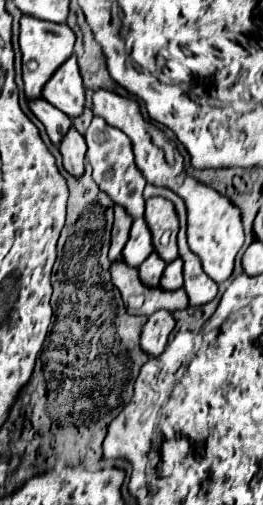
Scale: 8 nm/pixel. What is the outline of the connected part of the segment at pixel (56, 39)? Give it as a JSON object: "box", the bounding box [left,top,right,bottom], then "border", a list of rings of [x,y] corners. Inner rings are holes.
{"box":[19,16,75,98],"border":[[[21,16],[21,26],[19,26],[19,44],[23,52],[23,82],[25,82],[25,96],[39,98],[45,82],[53,76],[53,72],[73,54],[73,44],[75,44],[75,34],[67,24],[49,24],[45,20],[33,20],[33,16]],[[35,60],[37,70],[31,72],[27,70],[27,62]]]}

